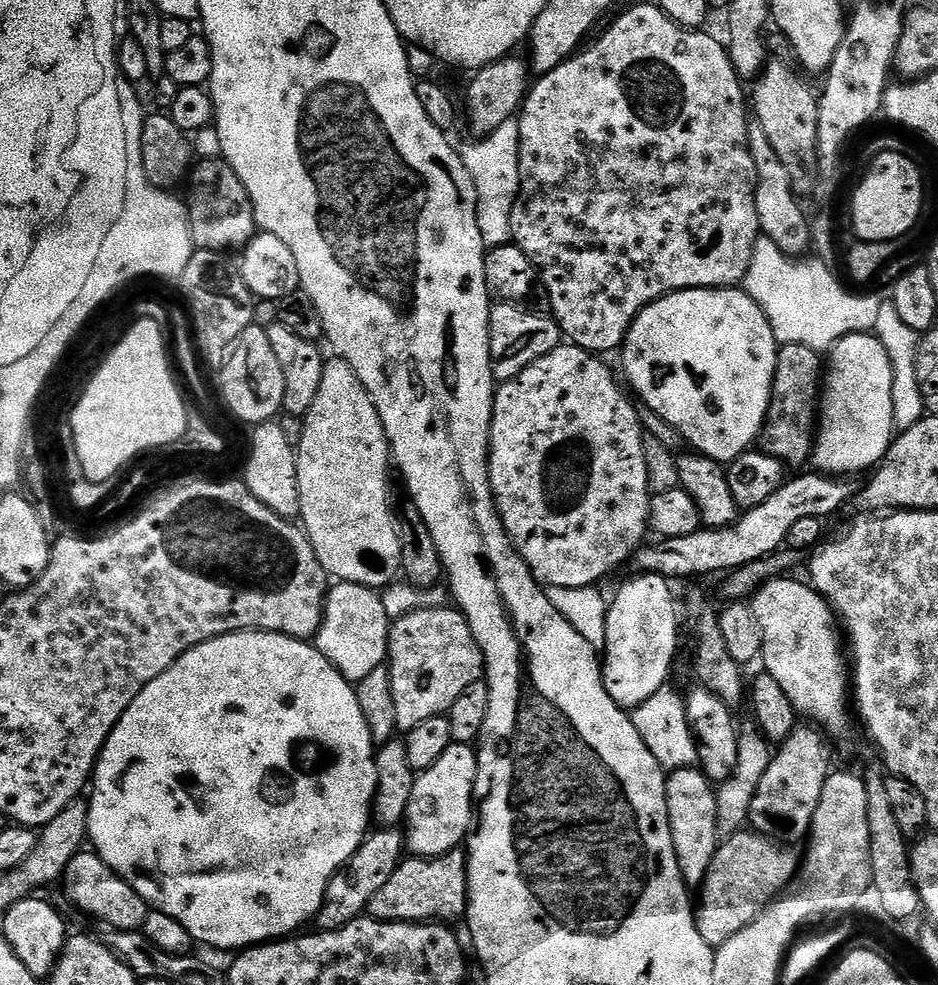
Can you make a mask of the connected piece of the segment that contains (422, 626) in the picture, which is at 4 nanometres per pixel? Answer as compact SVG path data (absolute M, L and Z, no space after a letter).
M452 606L423 607L391 621L386 667L390 674L390 690L394 690L396 726L400 730L419 726L420 723L426 722L426 718L447 714L450 706L454 706L458 694L462 694L466 686L471 686L473 682L481 680L486 672L484 652L478 646L468 620L463 612Z

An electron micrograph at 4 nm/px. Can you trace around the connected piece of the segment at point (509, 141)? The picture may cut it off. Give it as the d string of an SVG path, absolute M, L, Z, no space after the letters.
M512 119L498 126L491 134L476 138L459 149L468 171L470 192L476 205L478 234L482 234L485 249L497 248L512 238L512 207L520 189L520 122Z

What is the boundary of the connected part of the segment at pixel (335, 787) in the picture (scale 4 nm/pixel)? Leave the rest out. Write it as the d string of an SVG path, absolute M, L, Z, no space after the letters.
M228 632L225 636L215 636L213 640L202 642L190 649L186 654L182 654L182 658L178 658L174 662L174 666L170 666L165 672L158 674L158 678L154 678L141 690L138 698L134 698L134 702L130 702L126 714L122 714L122 718L112 727L110 738L104 744L103 750L100 751L100 757L96 759L96 766L90 781L92 796L87 797L88 840L96 855L102 857L111 868L116 869L119 876L146 901L149 909L165 912L170 914L170 918L182 922L182 926L186 926L186 930L190 930L193 941L197 945L209 944L212 948L243 950L281 938L291 937L303 929L300 928L303 924L311 925L315 921L316 915L320 912L320 907L324 904L324 892L328 888L329 882L347 864L350 857L364 845L365 839L369 835L370 827L368 828L368 823L371 825L374 820L372 801L376 798L377 782L376 748L372 743L370 726L366 726L366 718L362 718L362 706L358 706L355 687L348 682L343 674L307 640L295 640L292 636L283 636L277 632Z

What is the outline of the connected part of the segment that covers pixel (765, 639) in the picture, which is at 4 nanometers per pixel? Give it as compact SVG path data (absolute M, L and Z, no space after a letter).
M788 578L767 580L761 588L756 589L750 600L762 637L763 667L778 681L778 686L786 690L786 695L801 717L809 716L812 719L809 721L825 733L844 732L848 728L847 708L850 708L850 668L846 663L837 617L815 588L807 583L804 585L796 580L784 579Z

